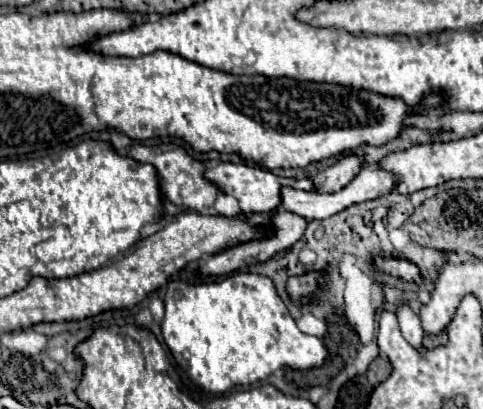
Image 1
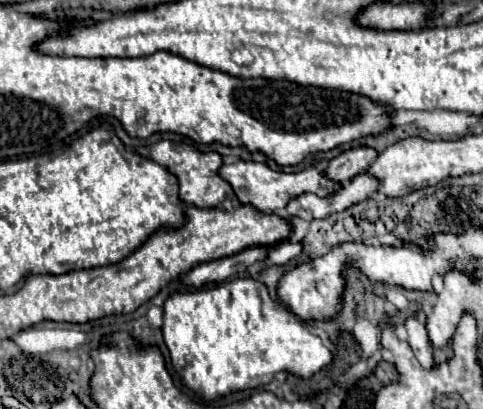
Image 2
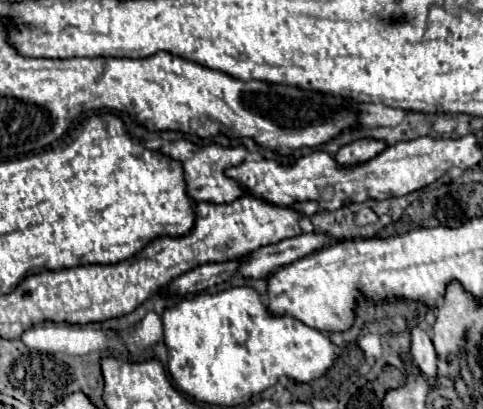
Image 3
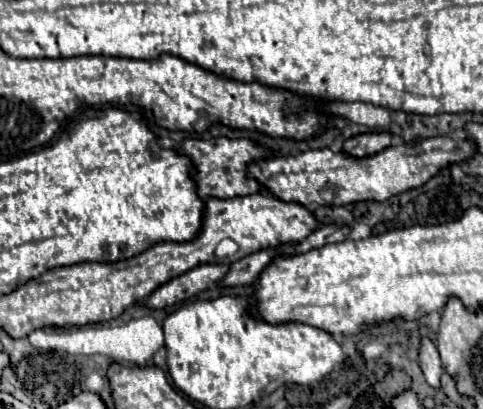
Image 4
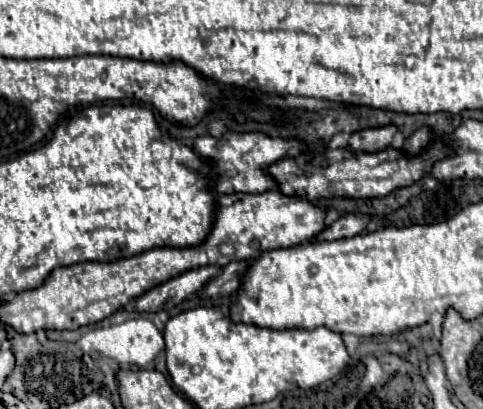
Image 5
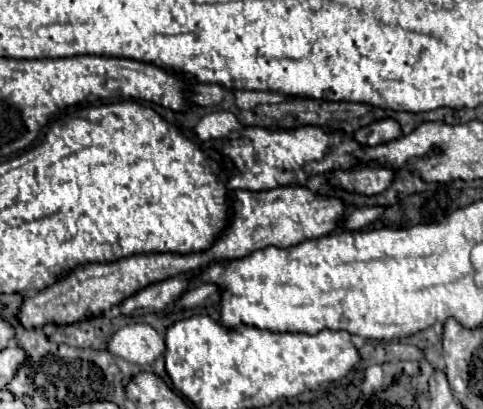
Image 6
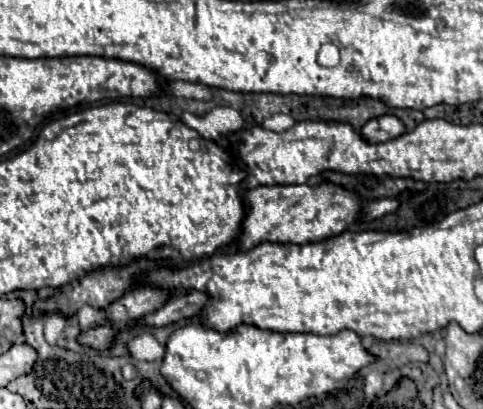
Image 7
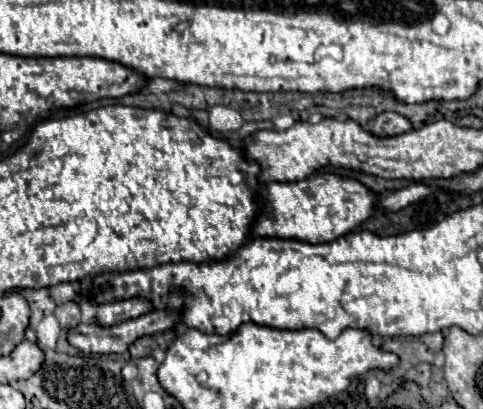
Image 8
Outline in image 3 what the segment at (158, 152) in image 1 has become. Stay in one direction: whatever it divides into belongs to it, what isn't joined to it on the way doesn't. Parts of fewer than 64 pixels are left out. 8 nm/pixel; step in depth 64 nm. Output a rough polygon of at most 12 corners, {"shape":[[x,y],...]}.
{"shape":[[176,140],[162,152],[184,166],[196,202],[232,202],[244,194],[226,168],[244,162],[244,146]]}

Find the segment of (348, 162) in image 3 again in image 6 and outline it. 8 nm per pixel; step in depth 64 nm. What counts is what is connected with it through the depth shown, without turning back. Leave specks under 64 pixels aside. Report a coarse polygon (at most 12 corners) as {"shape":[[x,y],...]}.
{"shape":[[394,118],[360,128],[354,140],[362,146],[396,140],[402,134]]}

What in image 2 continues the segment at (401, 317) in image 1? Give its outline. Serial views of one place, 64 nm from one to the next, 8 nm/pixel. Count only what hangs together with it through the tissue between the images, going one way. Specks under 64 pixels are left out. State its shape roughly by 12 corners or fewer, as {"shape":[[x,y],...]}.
{"shape":[[416,318],[404,322],[408,344],[416,360],[434,368],[432,344],[424,324]]}

